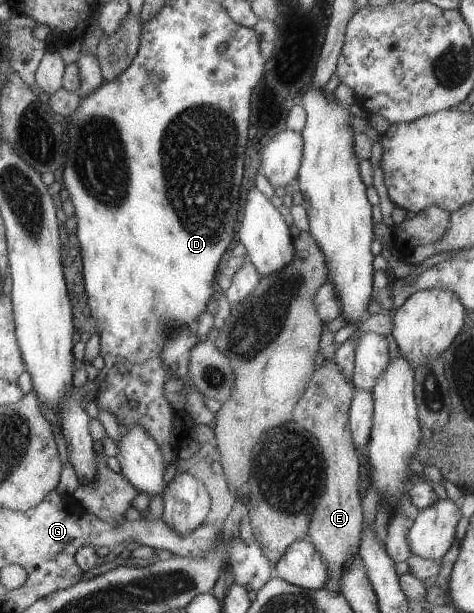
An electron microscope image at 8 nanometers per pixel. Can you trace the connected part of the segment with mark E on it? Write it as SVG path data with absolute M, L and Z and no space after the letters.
M324 359L312 371L304 392L292 409L292 422L298 421L318 441L326 460L326 486L311 512L306 539L314 545L327 566L327 581L323 586L339 592L338 579L345 571L349 558L357 552L363 528L358 496L358 450L353 443L347 412L353 397L354 386L342 374L332 359Z

